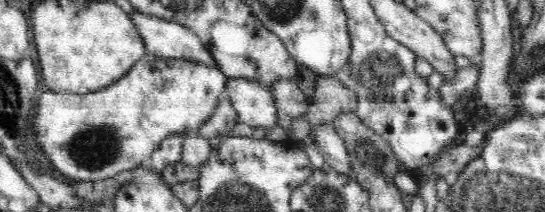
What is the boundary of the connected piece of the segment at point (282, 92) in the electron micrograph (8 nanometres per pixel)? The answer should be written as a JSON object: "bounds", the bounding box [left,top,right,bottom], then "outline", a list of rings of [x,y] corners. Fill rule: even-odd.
{"bounds":[270,79,309,118],"outline":[[[295,79],[274,81],[270,89],[273,93],[278,114],[284,113],[290,118],[306,118],[309,103],[307,97],[296,85]]]}

